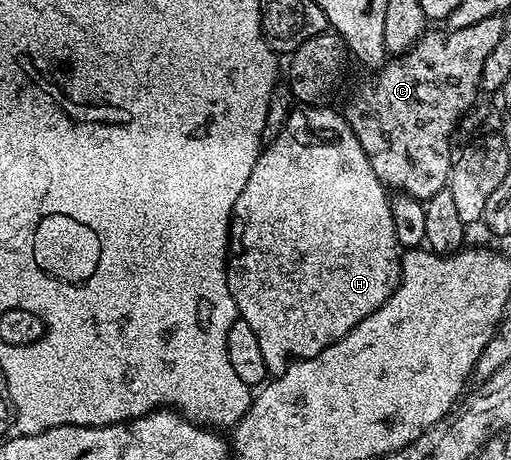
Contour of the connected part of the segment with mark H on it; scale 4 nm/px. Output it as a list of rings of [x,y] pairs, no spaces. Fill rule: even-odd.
[[[297,107],[290,112],[283,131],[279,131],[279,139],[264,146],[257,156],[255,167],[251,167],[251,176],[247,179],[247,187],[243,187],[239,199],[235,199],[233,220],[229,222],[229,252],[225,270],[232,301],[237,304],[240,320],[245,321],[251,331],[255,331],[255,339],[259,339],[259,348],[263,351],[263,363],[267,363],[273,375],[285,373],[290,363],[319,355],[319,351],[346,337],[355,326],[363,323],[363,319],[367,319],[367,315],[383,307],[385,300],[401,284],[402,254],[395,239],[395,223],[391,223],[387,187],[375,175],[369,156],[363,151],[344,116],[340,112],[332,113],[329,109],[321,108]]]

